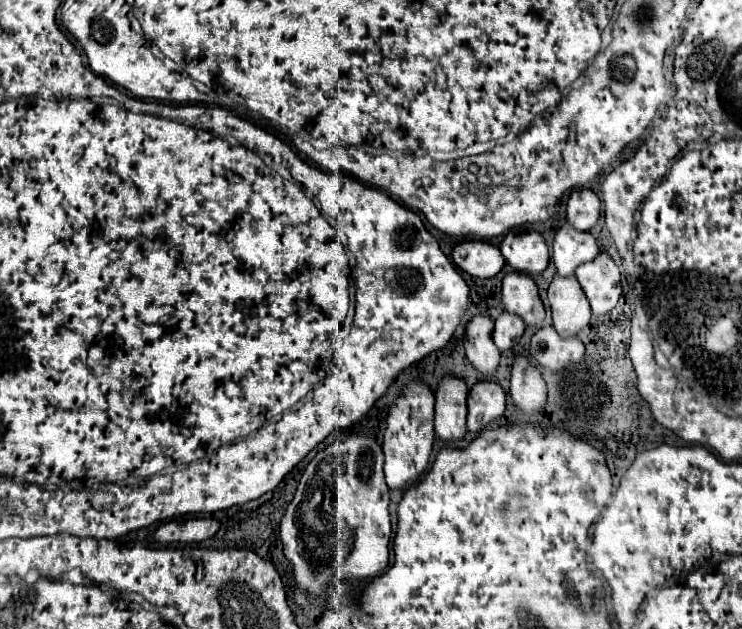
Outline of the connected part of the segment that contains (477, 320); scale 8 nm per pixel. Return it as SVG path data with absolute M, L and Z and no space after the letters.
M484 315L472 317L466 325L466 335L464 335L466 357L486 379L494 377L494 371L498 369L500 361L500 351L492 341L492 325L494 321Z

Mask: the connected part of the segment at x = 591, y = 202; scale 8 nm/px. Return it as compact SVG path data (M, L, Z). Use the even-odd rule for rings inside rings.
M580 187L574 189L568 197L568 223L576 225L580 231L590 231L600 217L600 199L598 195L588 189Z

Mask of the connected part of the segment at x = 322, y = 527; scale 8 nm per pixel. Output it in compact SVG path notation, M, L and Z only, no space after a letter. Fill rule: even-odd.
M366 435L344 437L318 451L308 463L280 523L284 555L292 561L300 589L314 595L328 593L336 581L338 557L344 559L338 573L348 573L356 581L386 569L392 527L382 465L384 453L380 443Z

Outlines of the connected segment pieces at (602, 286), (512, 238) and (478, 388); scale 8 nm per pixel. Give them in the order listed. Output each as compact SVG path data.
M600 251L596 261L580 265L580 269L576 269L576 279L580 281L594 315L608 313L616 307L622 293L620 269L608 251Z
M510 231L500 243L504 259L520 273L538 275L548 265L548 247L544 237L534 231Z
M478 381L468 395L468 431L480 431L502 417L506 393L498 381Z

